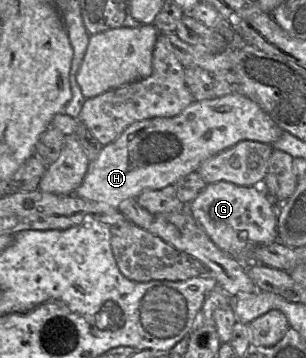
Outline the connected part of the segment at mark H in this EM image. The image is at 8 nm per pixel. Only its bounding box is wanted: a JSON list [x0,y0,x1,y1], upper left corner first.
[73,93,283,208]

